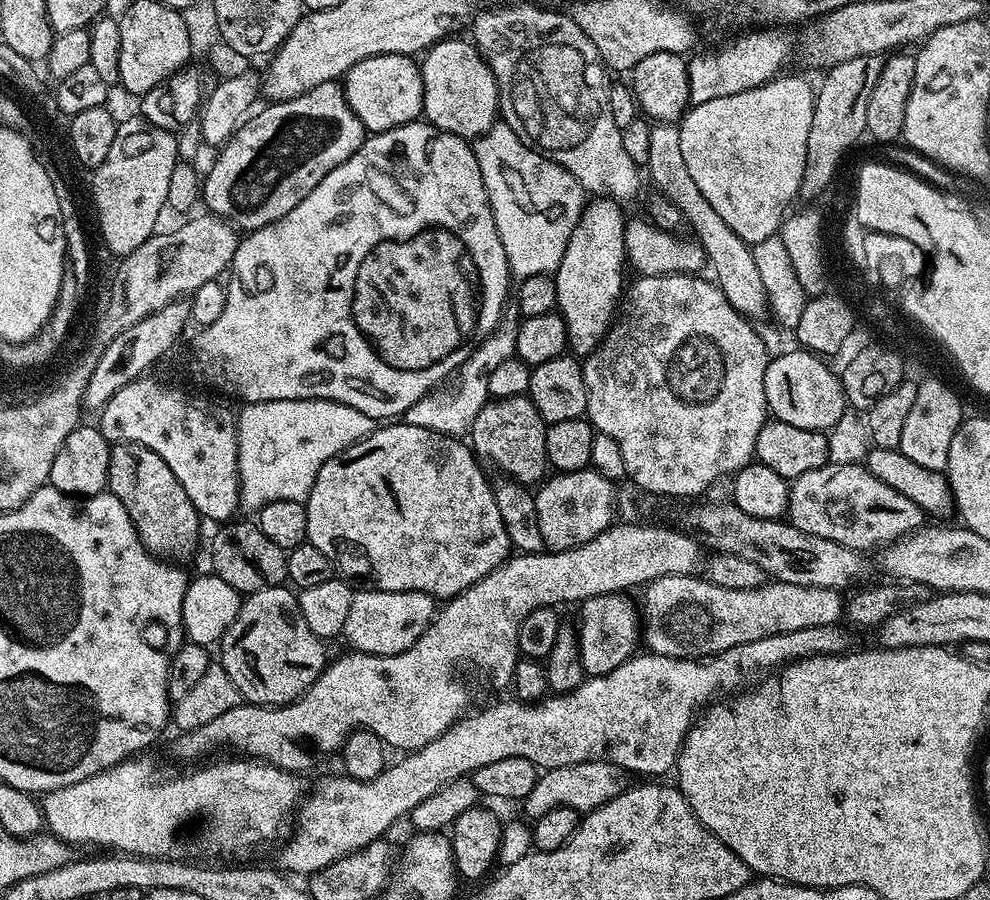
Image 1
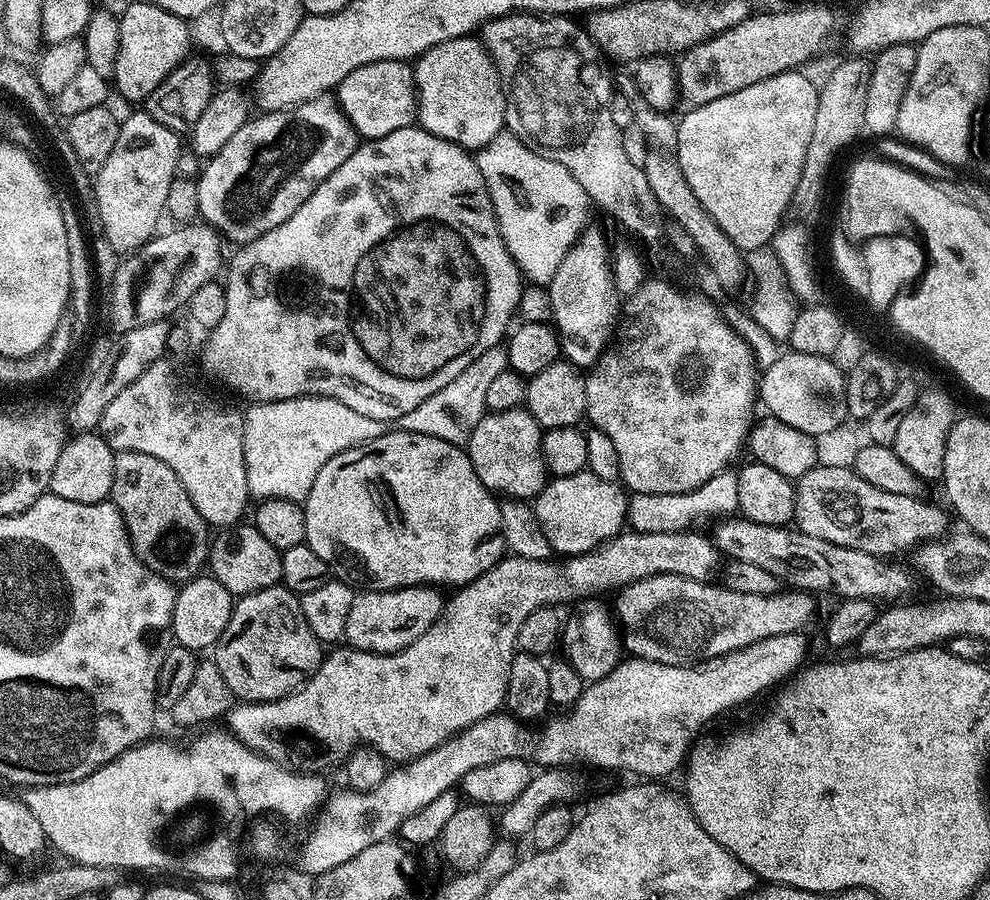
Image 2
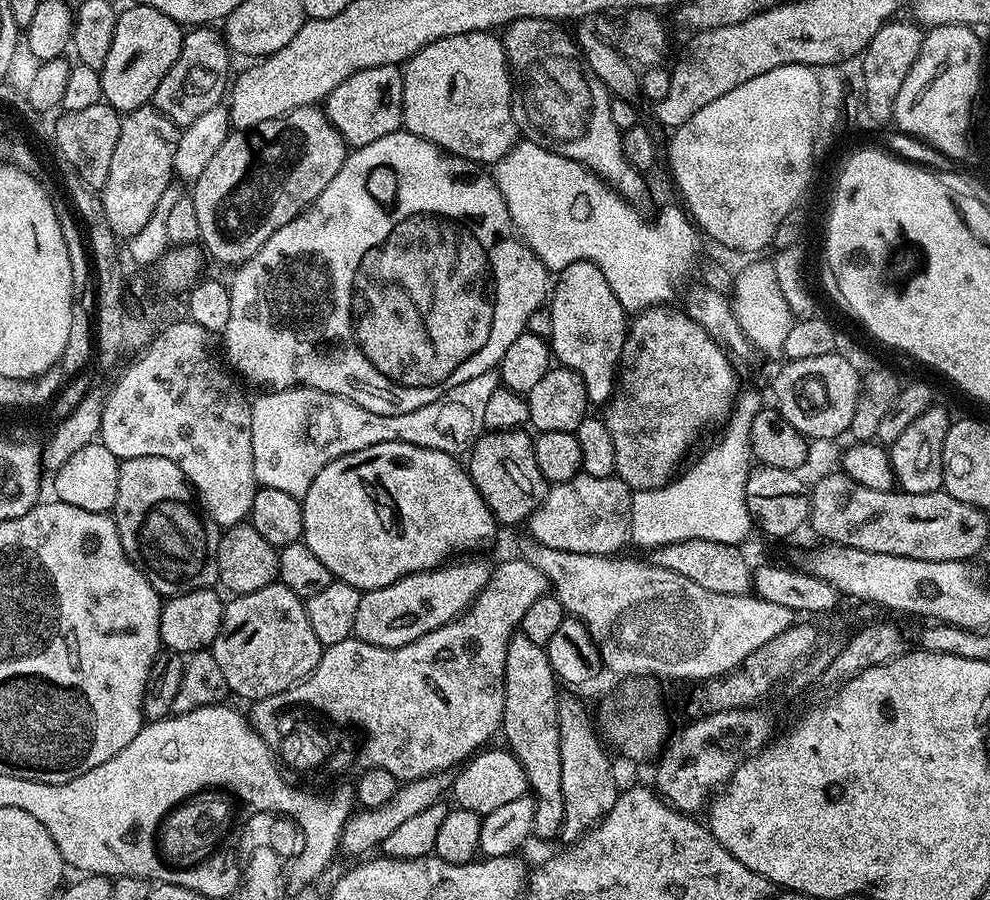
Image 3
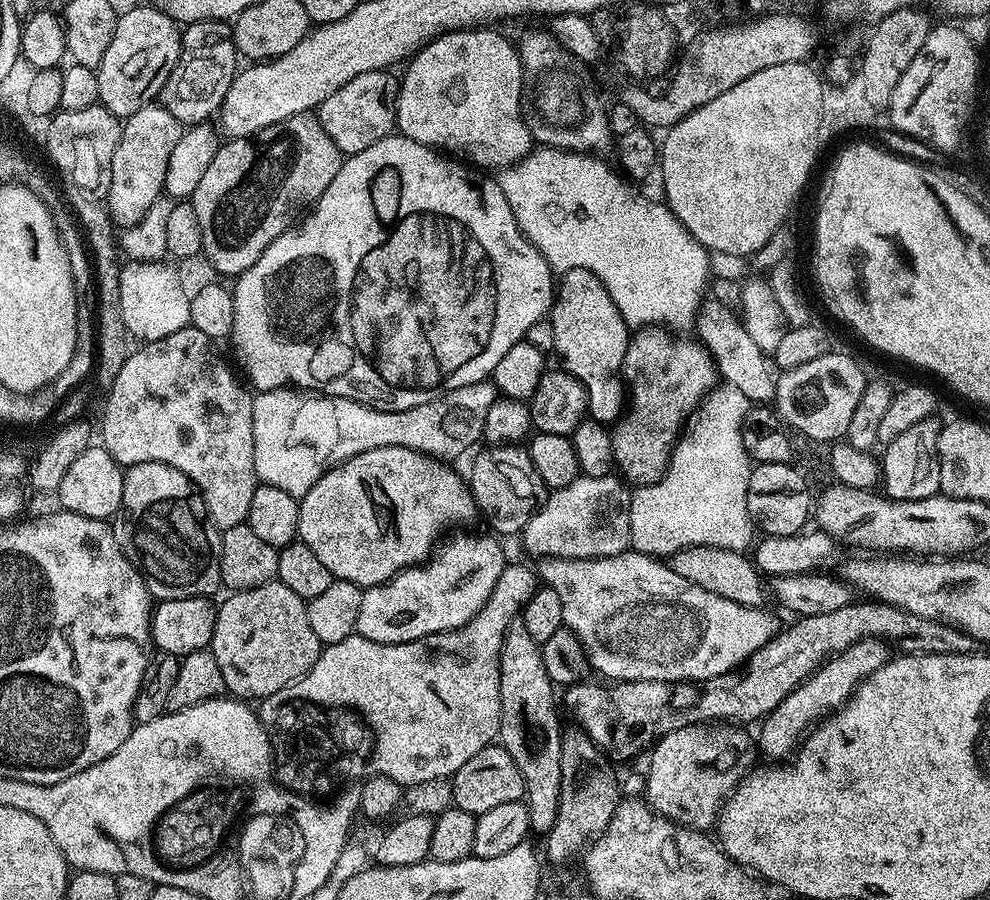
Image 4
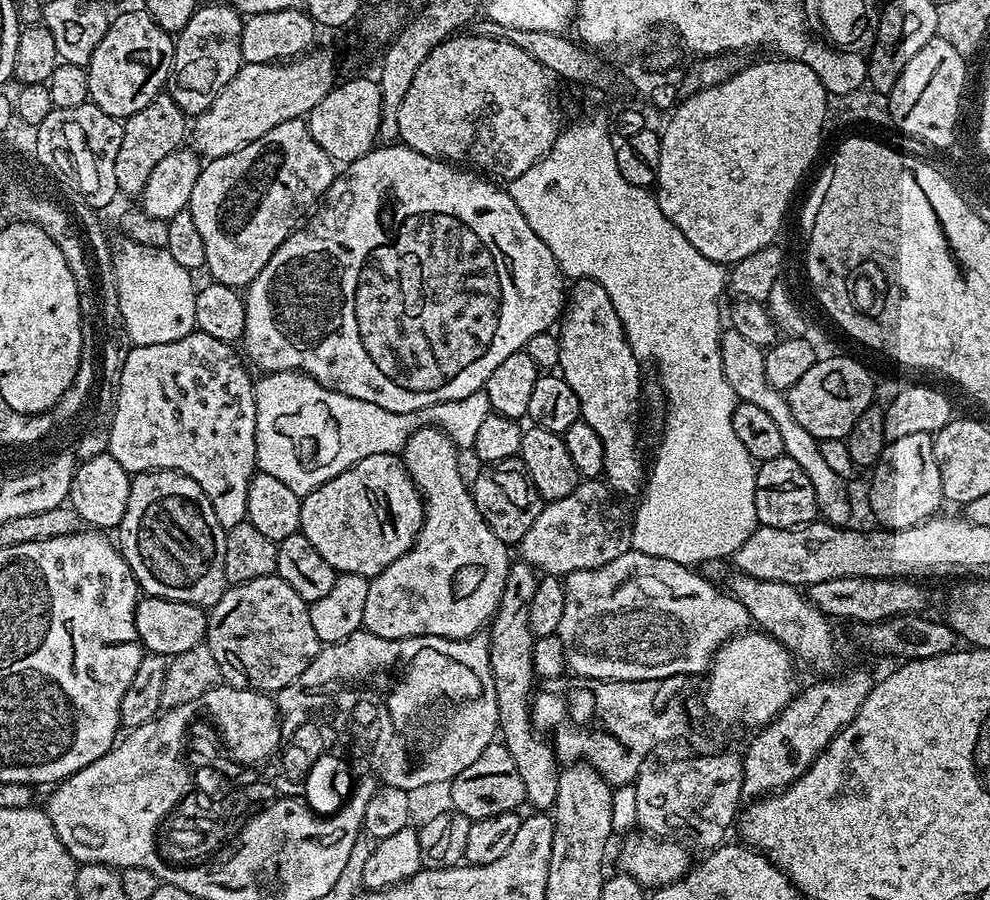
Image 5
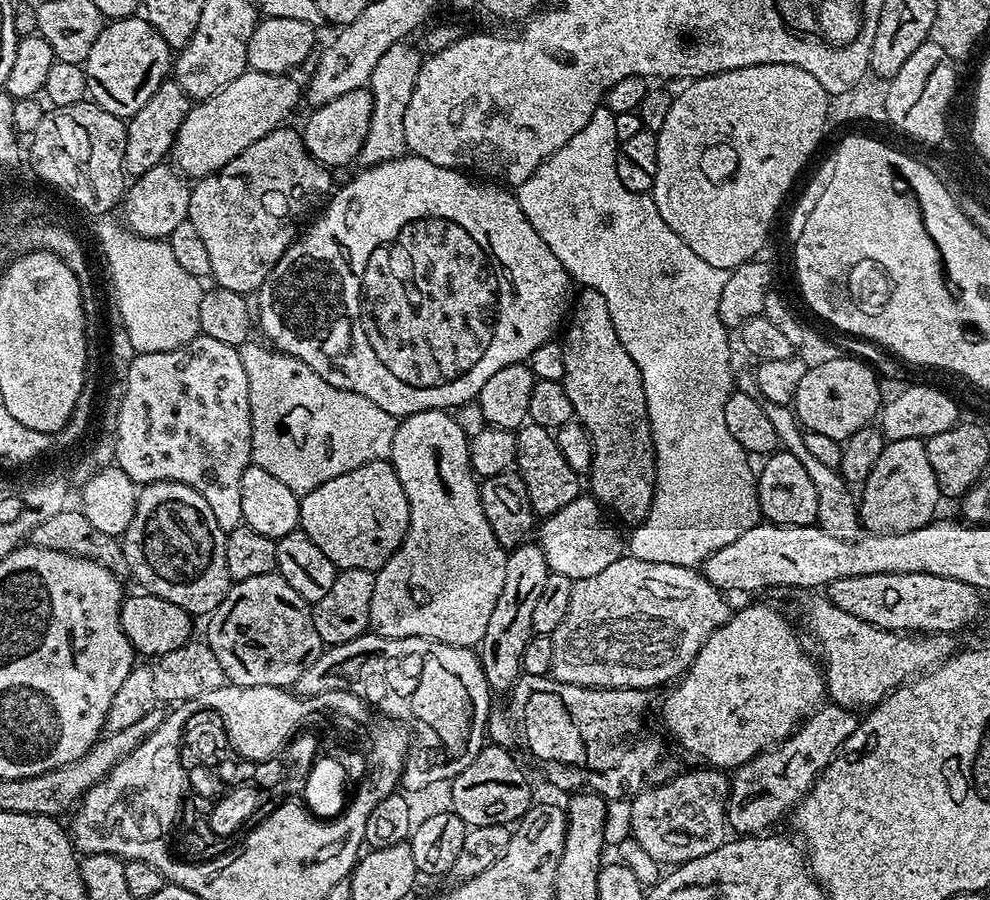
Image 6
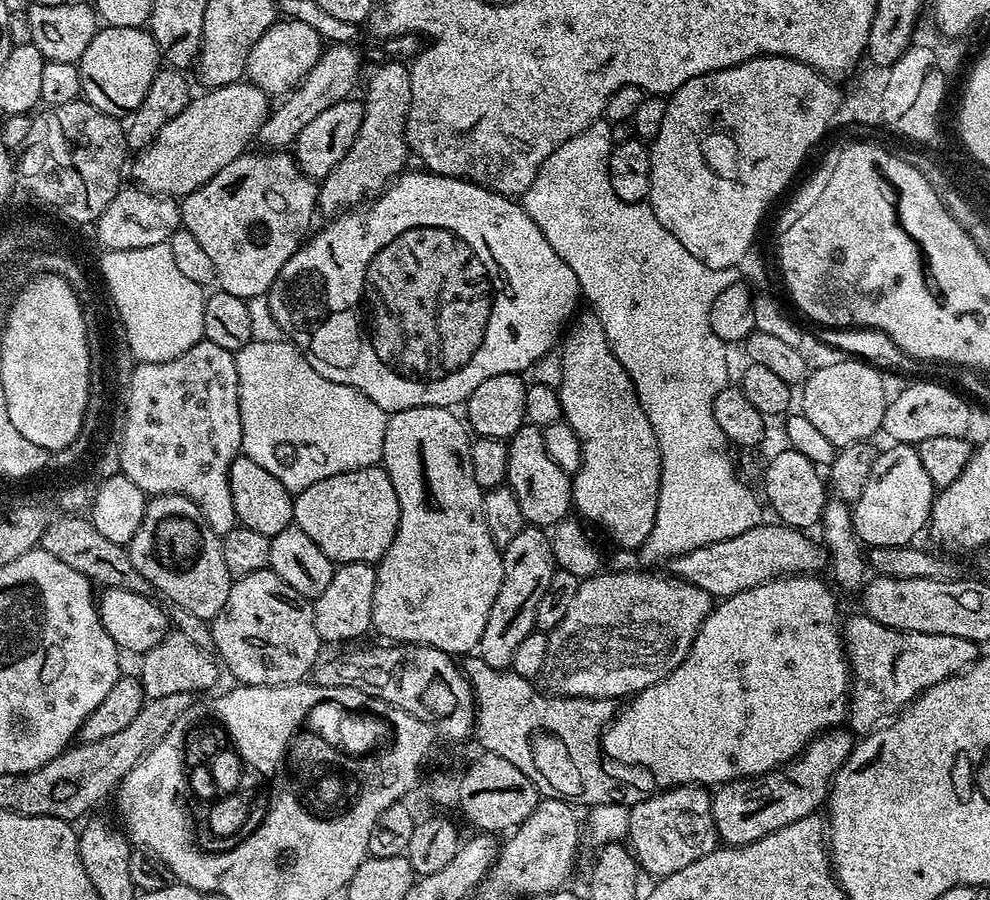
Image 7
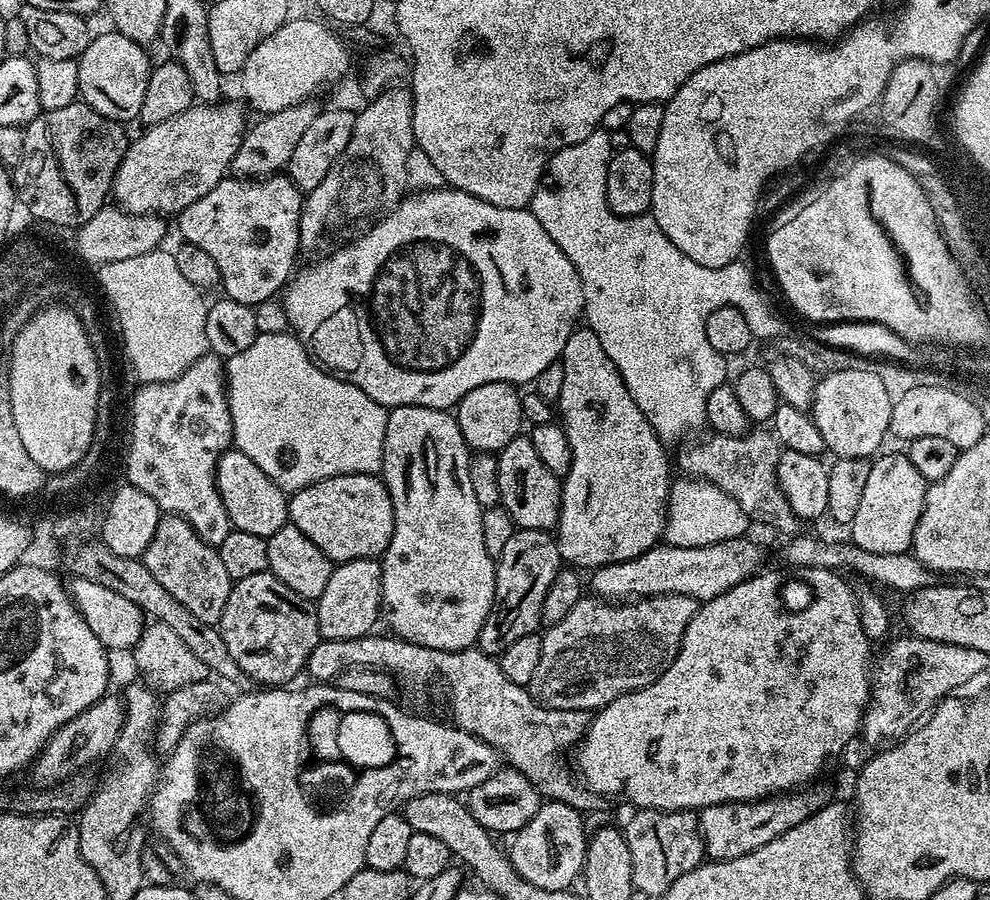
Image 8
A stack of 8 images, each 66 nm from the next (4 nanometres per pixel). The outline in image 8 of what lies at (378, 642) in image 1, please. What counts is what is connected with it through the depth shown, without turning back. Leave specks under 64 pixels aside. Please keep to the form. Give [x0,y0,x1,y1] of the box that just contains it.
[380,406,496,652]

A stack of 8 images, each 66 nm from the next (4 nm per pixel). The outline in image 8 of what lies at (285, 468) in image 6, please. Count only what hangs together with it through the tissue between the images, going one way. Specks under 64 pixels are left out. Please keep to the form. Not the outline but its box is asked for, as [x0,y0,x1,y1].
[227,331,389,494]

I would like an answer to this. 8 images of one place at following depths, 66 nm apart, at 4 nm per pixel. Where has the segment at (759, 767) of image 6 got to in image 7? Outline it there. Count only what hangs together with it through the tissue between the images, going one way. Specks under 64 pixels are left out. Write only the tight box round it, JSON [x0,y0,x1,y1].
[711,727,853,846]

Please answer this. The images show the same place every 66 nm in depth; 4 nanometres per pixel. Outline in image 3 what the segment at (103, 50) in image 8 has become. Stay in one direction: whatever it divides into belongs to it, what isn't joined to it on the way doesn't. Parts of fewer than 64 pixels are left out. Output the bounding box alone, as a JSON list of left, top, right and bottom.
[98,2,184,114]

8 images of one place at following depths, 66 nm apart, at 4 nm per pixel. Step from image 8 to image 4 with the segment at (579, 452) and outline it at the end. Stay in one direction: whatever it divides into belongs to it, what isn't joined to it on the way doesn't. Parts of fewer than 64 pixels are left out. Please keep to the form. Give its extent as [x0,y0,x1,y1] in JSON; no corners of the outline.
[550,268,630,426]

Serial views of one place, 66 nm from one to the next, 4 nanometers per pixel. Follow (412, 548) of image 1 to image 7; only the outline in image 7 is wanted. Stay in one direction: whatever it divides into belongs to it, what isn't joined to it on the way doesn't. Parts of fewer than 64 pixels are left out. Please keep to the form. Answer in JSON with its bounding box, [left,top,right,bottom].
[292,467,398,565]

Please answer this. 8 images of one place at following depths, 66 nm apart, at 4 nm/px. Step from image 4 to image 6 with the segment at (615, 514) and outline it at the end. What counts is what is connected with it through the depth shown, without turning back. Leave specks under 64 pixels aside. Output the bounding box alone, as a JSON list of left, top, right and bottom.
[536,494,625,582]

